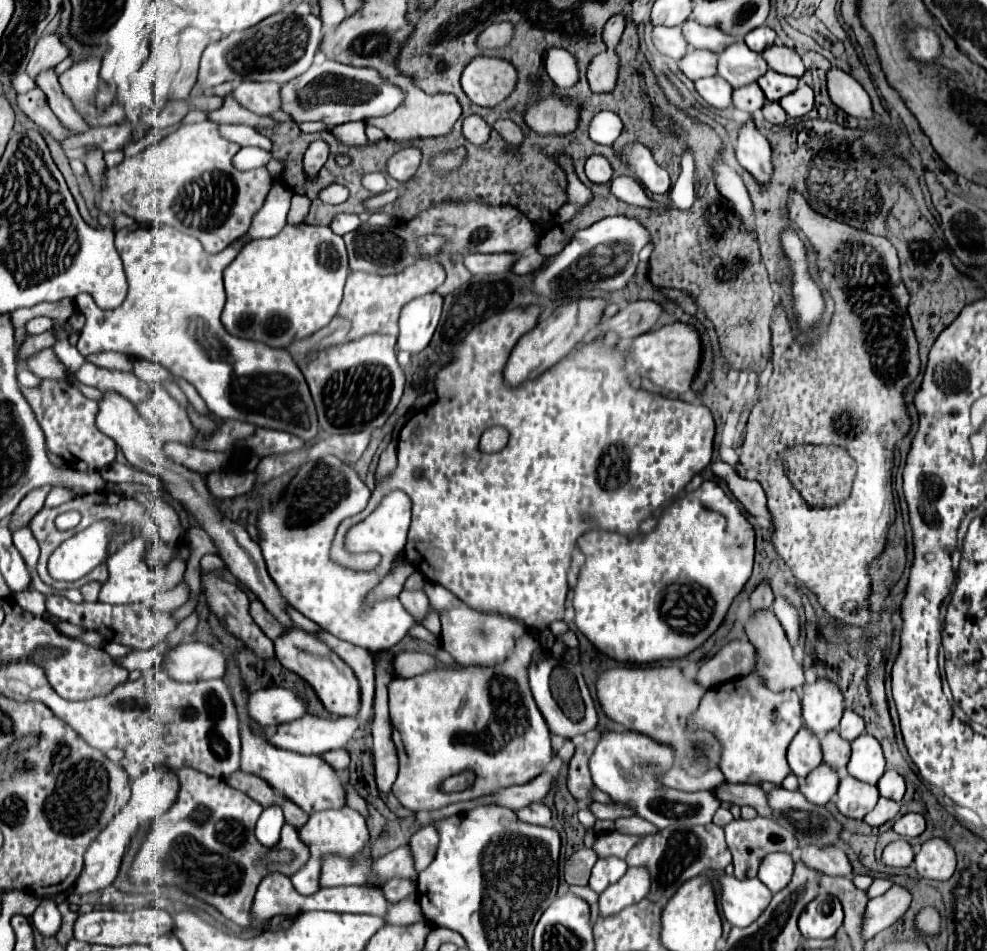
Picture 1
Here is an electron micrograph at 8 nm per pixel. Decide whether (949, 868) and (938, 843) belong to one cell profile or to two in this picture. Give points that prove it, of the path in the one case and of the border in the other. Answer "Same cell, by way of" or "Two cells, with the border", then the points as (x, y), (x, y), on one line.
Same cell, by way of (947, 861)

